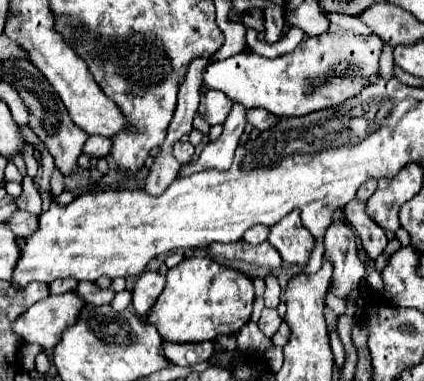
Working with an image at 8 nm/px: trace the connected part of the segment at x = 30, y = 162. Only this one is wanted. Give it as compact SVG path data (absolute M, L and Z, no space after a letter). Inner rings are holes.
M31 144L25 146L25 152L23 152L23 158L26 164L27 174L34 180L38 173L38 162L34 157L34 147Z

